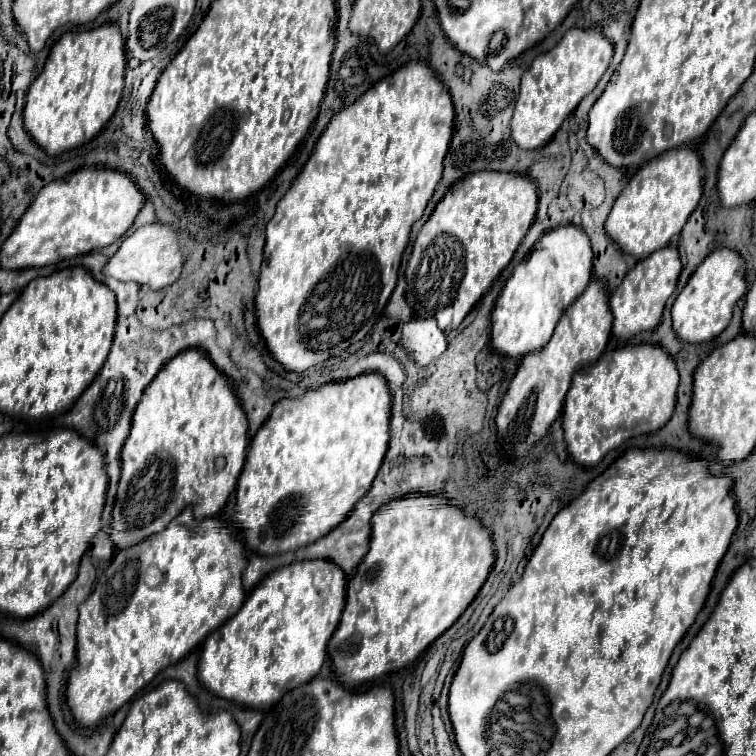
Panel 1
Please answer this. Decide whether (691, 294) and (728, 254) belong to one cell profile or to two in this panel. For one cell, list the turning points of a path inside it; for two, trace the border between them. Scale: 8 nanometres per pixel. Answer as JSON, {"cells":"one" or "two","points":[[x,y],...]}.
{"cells":"one","points":[[699,297],[716,293]]}

